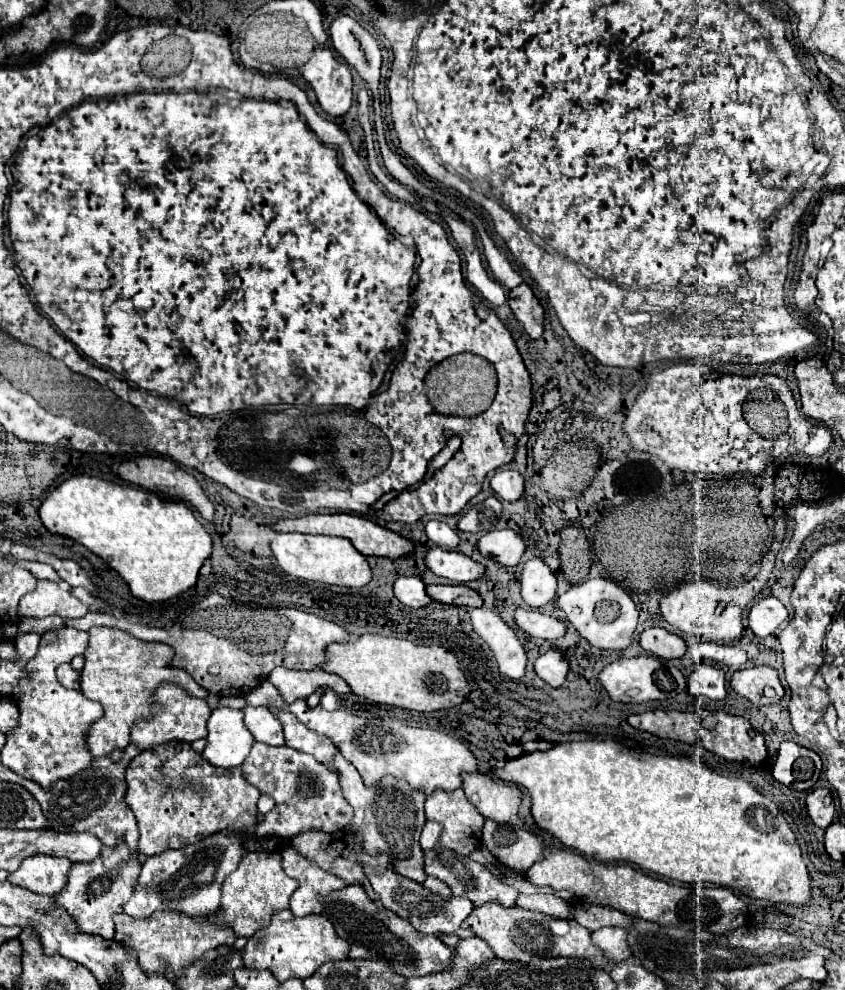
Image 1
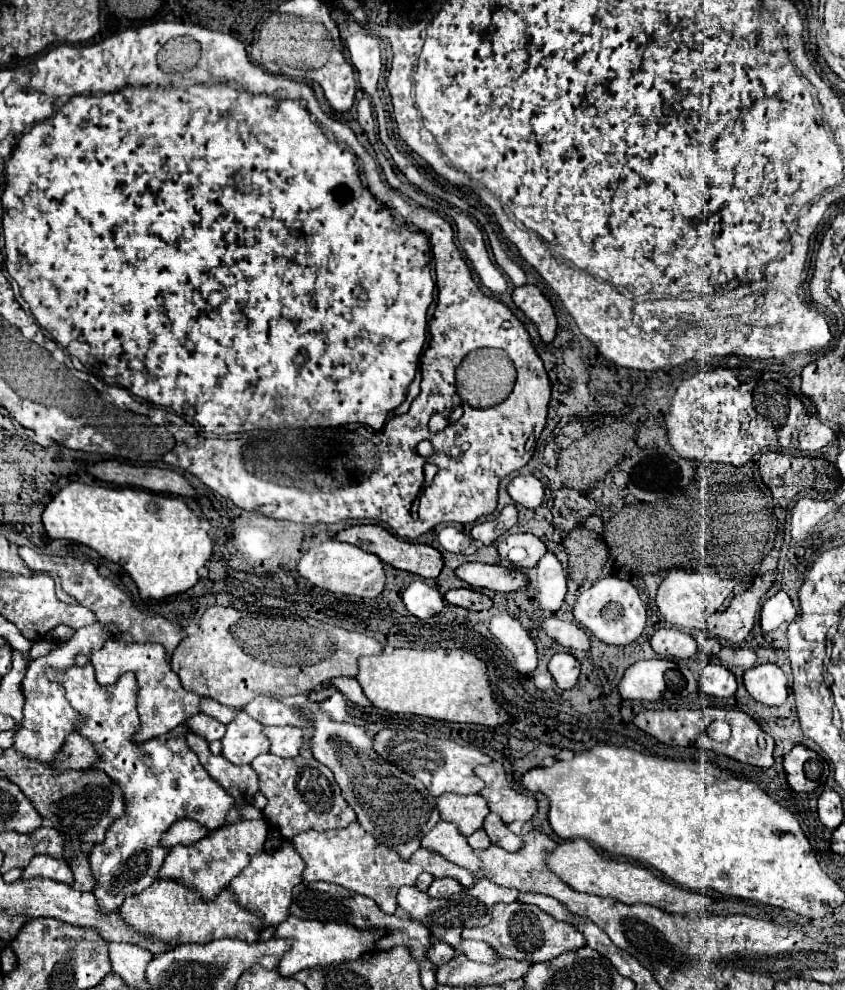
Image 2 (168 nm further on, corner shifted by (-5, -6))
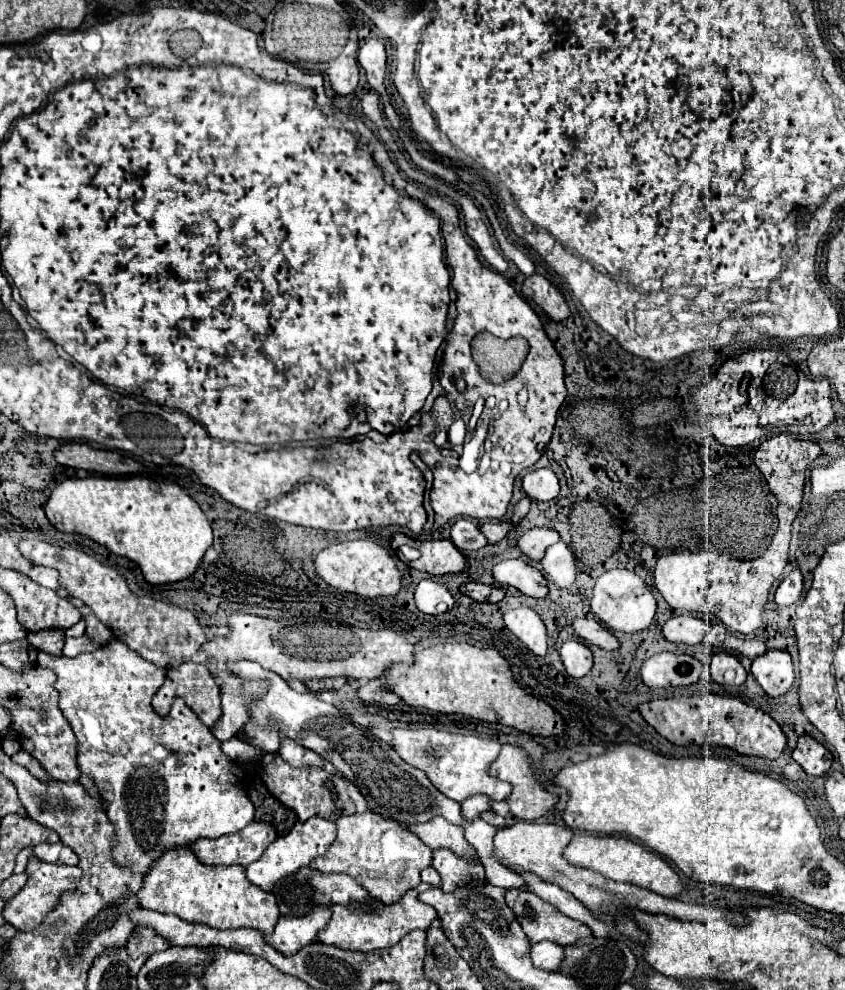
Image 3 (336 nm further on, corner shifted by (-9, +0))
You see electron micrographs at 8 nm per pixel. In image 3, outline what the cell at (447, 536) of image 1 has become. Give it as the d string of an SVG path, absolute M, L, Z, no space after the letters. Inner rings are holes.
M461 518L451 526L451 542L461 552L469 552L469 550L483 548L487 544L487 538L479 532L479 528L475 524Z

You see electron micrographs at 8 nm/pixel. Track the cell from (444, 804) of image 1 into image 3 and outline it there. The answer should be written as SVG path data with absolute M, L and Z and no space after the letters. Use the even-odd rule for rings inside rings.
M473 794L461 802L461 814L469 822L473 822L475 818L481 816L481 812L491 810L491 808L493 808L493 800L489 800L489 796L481 796L481 794Z

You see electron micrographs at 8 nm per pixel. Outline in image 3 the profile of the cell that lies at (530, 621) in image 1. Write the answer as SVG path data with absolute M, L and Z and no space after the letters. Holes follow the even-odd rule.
M575 618L575 620L571 622L571 626L573 626L575 634L577 634L583 642L587 642L587 644L595 644L595 646L599 646L599 648L603 648L603 650L615 650L615 648L619 648L617 638L615 638L607 628L603 628L597 620Z

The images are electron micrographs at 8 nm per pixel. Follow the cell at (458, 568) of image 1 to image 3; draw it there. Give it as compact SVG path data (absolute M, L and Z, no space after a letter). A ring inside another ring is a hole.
M501 560L491 568L491 574L501 586L513 586L535 598L547 596L547 580L537 568L523 560Z

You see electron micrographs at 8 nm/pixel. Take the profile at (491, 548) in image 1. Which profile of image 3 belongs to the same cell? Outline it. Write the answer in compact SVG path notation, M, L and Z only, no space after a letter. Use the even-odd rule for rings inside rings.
M531 528L517 540L517 548L531 560L541 560L545 556L545 550L555 542L559 542L559 534L555 530Z

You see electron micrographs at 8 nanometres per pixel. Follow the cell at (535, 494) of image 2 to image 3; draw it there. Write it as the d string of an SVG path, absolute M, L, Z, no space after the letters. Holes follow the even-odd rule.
M541 468L525 474L521 480L521 486L529 498L541 500L541 502L553 500L559 492L559 480L551 468Z

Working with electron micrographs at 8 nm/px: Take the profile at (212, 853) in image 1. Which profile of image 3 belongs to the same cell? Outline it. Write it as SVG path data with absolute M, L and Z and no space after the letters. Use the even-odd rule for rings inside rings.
M251 822L241 832L235 832L235 834L229 834L229 836L219 836L215 840L211 840L211 838L199 838L199 840L195 840L191 844L191 850L197 856L197 860L203 862L205 866L231 866L231 864L247 866L253 860L257 860L263 854L263 850L275 838L277 838L277 834L271 828L271 824L267 824L267 822Z

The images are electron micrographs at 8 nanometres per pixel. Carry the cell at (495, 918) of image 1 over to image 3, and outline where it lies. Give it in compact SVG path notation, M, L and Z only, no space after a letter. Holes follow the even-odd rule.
M507 890L505 902L513 914L519 912L517 922L529 936L531 944L551 940L559 946L569 946L585 936L591 936L591 930L585 924L561 914L553 908L553 904L533 896L529 890Z

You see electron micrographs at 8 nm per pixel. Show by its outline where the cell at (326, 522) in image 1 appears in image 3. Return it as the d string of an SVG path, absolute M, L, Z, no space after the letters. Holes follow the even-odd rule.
M401 532L391 536L391 548L397 552L401 544L413 546L421 552L417 560L407 562L411 568L427 572L427 574L449 574L449 572L461 572L467 568L467 562L463 554L455 548L451 540L415 540Z

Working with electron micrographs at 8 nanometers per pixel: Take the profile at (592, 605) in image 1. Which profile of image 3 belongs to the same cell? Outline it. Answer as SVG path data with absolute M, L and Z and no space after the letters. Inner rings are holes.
M615 568L597 578L593 588L593 598L591 598L591 612L609 630L619 630L627 634L641 632L653 622L655 610L657 610L657 602L651 588L635 572L629 572L625 568Z

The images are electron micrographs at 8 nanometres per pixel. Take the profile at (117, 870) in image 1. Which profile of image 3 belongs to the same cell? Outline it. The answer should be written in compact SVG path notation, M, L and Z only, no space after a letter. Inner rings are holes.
M113 640L103 648L85 652L75 658L53 656L39 652L37 666L57 674L59 708L69 720L77 742L77 764L81 772L95 780L101 798L107 802L107 818L115 826L113 860L119 866L129 866L133 874L149 874L151 864L167 850L181 848L197 838L219 838L243 830L255 816L253 802L231 774L231 760L221 752L219 740L209 728L189 710L182 698L177 698L167 718L161 718L151 708L151 698L165 680L165 670L147 662L139 652L133 652L123 642Z

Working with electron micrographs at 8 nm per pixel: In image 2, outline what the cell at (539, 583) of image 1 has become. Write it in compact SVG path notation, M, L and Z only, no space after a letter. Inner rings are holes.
M547 552L537 564L537 590L539 606L543 610L559 610L567 594L567 578L561 562L553 552Z

